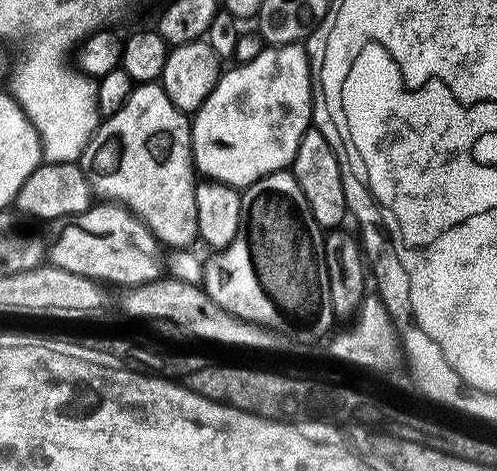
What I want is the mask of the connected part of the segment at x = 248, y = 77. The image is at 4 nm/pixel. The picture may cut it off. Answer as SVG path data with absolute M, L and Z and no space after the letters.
M301 44L263 48L262 53L256 55L256 59L243 65L235 64L233 68L227 73L225 70L219 76L216 87L210 92L208 99L193 114L190 126L190 146L194 149L194 168L203 178L233 185L235 189L241 191L247 185L256 183L261 177L267 177L269 173L281 173L287 167L293 166L296 147L300 147L300 139L312 125L312 78L307 50Z

